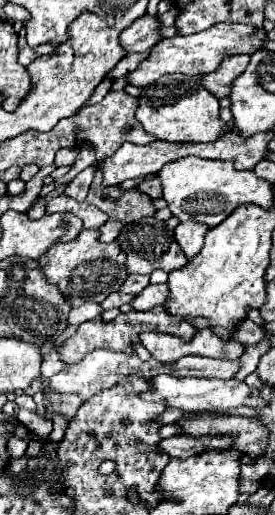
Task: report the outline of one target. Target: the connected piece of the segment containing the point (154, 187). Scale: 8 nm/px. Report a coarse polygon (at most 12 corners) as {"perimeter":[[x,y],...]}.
{"perimeter":[[159,179],[143,181],[139,191],[145,191],[151,199],[163,197]]}

